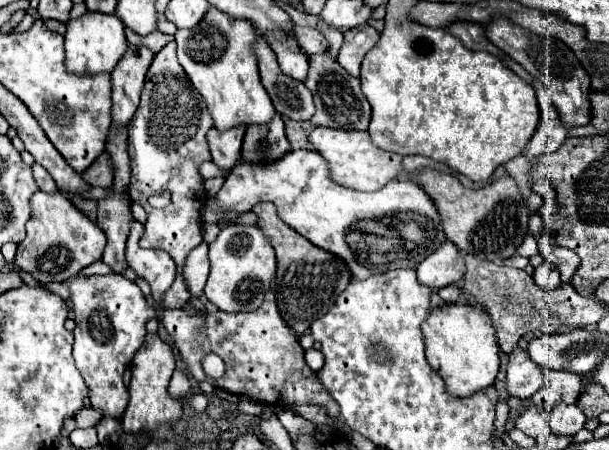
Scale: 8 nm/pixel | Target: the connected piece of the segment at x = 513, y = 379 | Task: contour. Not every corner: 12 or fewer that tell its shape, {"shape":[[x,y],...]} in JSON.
{"shape":[[517,347],[509,355],[507,393],[529,399],[545,371]]}

